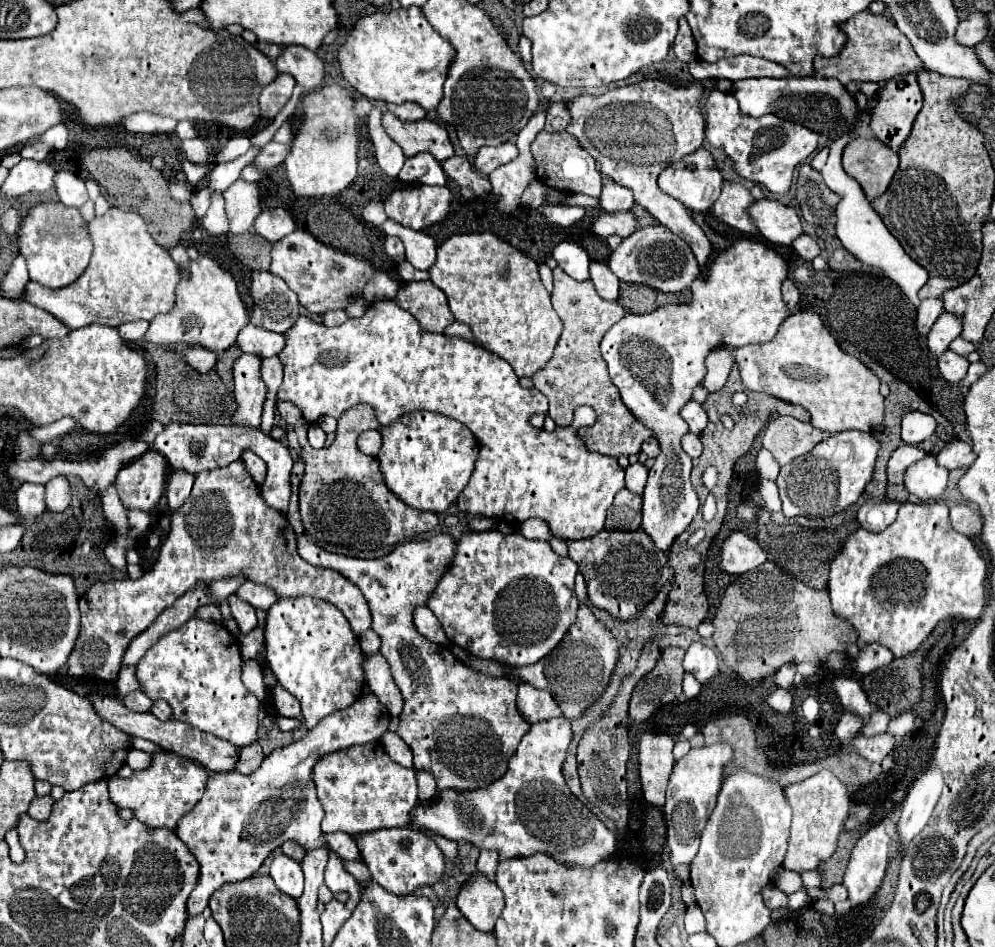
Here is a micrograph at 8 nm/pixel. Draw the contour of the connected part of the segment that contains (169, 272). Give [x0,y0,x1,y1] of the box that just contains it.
[23,207,179,329]

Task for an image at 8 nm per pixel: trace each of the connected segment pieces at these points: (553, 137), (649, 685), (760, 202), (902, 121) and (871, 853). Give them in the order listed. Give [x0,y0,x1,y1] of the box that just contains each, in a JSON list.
[[531,131,603,197],[629,647,685,723],[747,199,803,245],[869,73,923,151],[843,823,889,905]]

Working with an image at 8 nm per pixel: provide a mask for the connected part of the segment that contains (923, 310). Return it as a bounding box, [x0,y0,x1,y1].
[917,299,943,335]

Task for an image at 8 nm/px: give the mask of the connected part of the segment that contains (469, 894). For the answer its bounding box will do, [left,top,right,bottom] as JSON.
[457,869,503,931]

